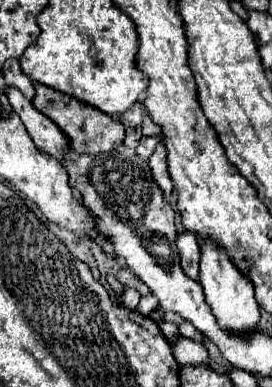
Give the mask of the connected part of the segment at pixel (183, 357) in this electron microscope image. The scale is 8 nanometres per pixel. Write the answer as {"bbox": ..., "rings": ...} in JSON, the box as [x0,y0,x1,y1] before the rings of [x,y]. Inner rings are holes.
{"bbox":[173,336,209,366],"rings":[[[181,336],[175,344],[173,344],[173,356],[179,362],[179,366],[199,366],[199,364],[209,364],[209,352],[201,342],[195,342],[191,338]]]}

